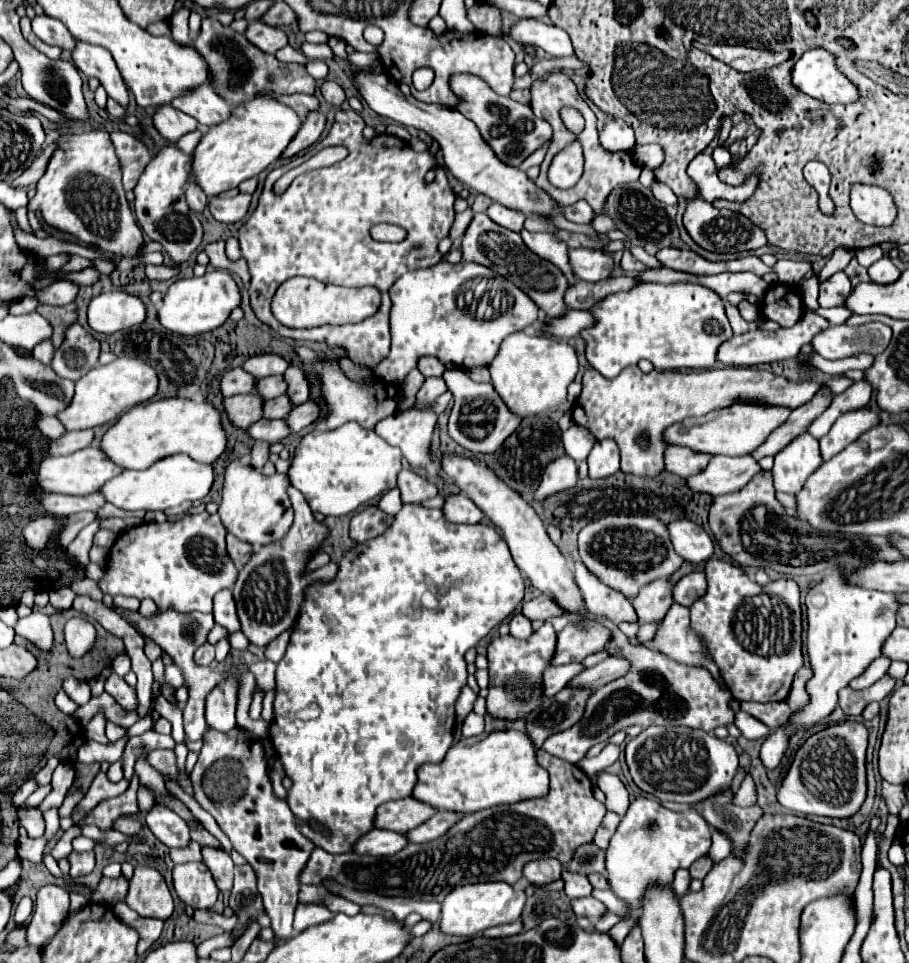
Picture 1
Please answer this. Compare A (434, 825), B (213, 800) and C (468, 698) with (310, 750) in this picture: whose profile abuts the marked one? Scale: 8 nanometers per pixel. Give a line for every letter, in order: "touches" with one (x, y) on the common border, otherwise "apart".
A: apart
B: touches (290, 809)
C: touches (456, 701)

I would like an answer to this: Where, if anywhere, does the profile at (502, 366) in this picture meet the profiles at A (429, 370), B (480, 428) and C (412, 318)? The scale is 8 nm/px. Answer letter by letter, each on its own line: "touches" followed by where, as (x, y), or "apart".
A: apart
B: touches (504, 401)
C: touches (501, 344)

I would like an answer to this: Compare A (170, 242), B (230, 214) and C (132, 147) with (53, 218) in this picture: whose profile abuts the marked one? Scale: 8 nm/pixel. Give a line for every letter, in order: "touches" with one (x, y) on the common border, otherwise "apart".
A: touches (137, 222)
B: apart
C: touches (119, 160)

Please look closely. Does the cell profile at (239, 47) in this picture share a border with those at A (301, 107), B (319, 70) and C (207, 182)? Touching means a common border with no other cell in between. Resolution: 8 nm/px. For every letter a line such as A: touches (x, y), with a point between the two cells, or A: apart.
A: touches (293, 94)
B: touches (309, 74)
C: touches (254, 97)

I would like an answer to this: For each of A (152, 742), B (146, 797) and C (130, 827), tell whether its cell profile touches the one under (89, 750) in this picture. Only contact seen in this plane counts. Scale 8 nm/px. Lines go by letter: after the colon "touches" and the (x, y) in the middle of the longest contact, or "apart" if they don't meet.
A: touches (123, 749)
B: apart
C: apart

